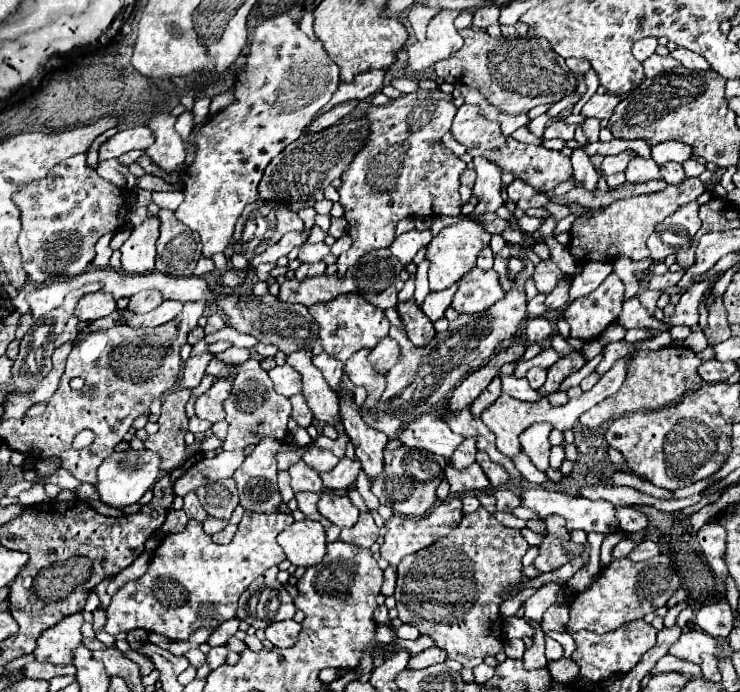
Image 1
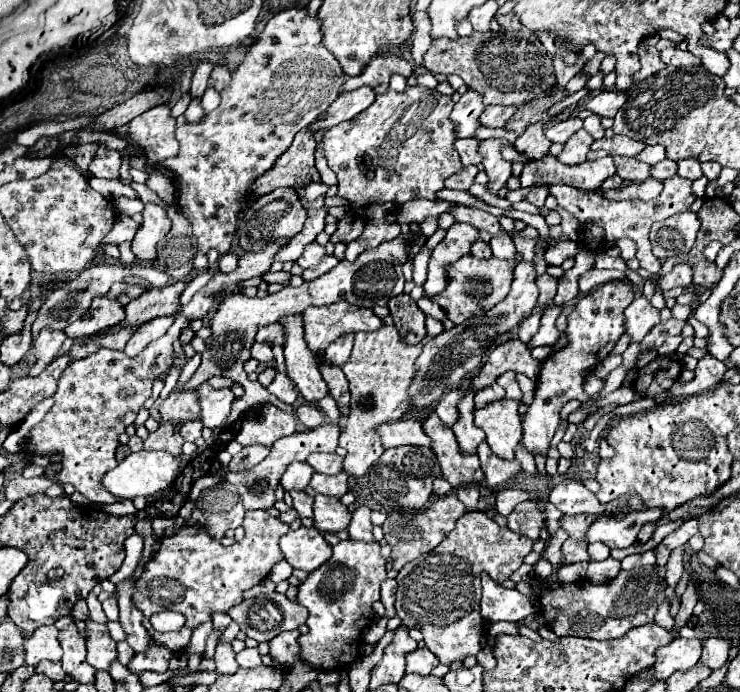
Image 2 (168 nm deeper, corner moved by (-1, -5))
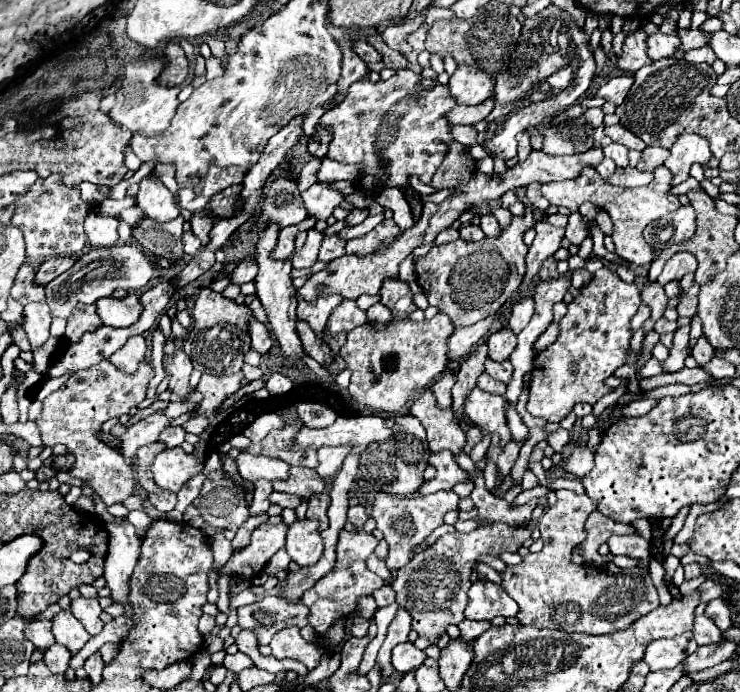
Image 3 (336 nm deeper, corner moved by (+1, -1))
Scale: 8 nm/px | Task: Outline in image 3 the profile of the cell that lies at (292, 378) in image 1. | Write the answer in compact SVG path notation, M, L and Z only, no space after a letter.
M274 372L268 376L266 380L266 390L272 394L272 396L282 396L286 392L292 390L292 380L280 372Z

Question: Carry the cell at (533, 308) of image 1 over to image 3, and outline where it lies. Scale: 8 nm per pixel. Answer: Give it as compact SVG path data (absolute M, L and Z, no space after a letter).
M548 258L544 264L542 264L542 270L538 272L538 278L540 280L556 280L560 274L556 270L556 260L554 258Z

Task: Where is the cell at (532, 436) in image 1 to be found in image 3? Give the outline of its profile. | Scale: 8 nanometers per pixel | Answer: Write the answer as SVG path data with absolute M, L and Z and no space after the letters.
M608 266L598 270L594 274L592 282L586 284L580 290L580 294L568 304L568 312L560 320L560 336L558 336L558 340L552 346L548 346L546 350L536 354L534 370L532 370L532 382L530 382L530 398L528 398L526 410L532 416L544 418L546 422L560 422L562 418L566 418L570 414L574 404L578 404L578 402L596 404L600 396L610 392L610 388L604 384L604 378L612 376L614 370L620 368L624 364L624 360L626 360L626 354L630 350L628 342L632 338L630 320L636 314L638 306L640 306L640 290L636 288L636 284L626 284Z

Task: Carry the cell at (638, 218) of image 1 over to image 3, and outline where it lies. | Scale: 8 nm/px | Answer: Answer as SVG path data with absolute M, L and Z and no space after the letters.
M658 166L654 170L654 180L648 186L642 188L618 188L608 184L604 178L594 168L584 168L584 172L578 176L578 180L562 180L562 182L548 182L542 184L542 194L548 198L550 204L566 206L568 210L578 210L582 202L592 202L594 206L606 210L614 222L614 242L616 244L630 244L630 247L616 248L616 252L623 259L634 266L644 266L650 264L654 258L654 252L650 244L646 244L642 232L648 222L668 214L676 212L682 204L676 194L672 194L672 184L670 184L670 170L666 166Z

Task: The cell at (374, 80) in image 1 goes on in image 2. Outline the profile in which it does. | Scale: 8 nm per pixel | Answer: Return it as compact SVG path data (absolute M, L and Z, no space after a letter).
M382 52L382 54L376 54L370 64L364 68L362 74L354 76L354 78L348 78L344 82L344 90L356 90L364 84L376 88L378 84L388 84L390 80L390 74L402 74L402 76L410 76L414 72L414 66L404 60L402 56L394 54L394 52Z

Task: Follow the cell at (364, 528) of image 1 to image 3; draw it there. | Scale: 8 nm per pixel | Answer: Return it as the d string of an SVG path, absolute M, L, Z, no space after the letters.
M358 504L358 506L350 506L350 508L348 508L348 522L354 524L354 528L362 530L366 518L368 518L368 514L366 514L366 508L364 508L362 504Z

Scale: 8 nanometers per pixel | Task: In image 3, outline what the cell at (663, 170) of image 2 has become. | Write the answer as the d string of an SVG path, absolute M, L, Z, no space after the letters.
M646 146L644 150L642 150L642 160L638 162L638 170L640 172L652 172L654 168L658 168L658 166L662 166L664 164L664 160L666 160L666 156L668 156L670 152L666 150L666 148L650 148L650 146Z

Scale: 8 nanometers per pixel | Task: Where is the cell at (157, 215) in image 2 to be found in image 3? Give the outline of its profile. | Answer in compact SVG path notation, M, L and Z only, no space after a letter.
M146 176L140 182L140 192L136 194L136 202L138 208L142 208L144 214L156 222L170 222L180 214L170 190L152 176Z

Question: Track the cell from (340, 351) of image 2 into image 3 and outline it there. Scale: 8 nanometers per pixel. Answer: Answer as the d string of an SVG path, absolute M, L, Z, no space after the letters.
M344 300L338 308L334 308L334 312L330 314L330 320L328 320L328 336L338 336L340 332L350 332L352 328L356 326L362 326L366 324L368 318L366 318L366 312L360 310L356 306L354 300Z

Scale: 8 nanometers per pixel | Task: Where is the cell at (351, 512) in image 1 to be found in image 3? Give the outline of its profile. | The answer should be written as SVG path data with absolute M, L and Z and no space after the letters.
M326 492L308 498L308 512L306 512L306 518L316 518L316 520L320 520L320 532L326 530L328 524L330 524L328 516L326 516L326 508L330 508L330 496L328 496Z

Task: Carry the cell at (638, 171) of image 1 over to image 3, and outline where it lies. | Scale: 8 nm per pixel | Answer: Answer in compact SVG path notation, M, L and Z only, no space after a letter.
M616 142L608 144L604 148L604 156L606 158L612 158L618 168L626 168L628 166L628 150L622 144L616 144Z

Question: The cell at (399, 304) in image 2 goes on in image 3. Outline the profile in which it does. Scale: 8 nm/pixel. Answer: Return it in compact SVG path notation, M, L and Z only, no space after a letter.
M386 280L386 284L382 284L382 304L392 308L392 302L398 302L402 296L412 296L412 290L408 288L406 282L402 280Z

